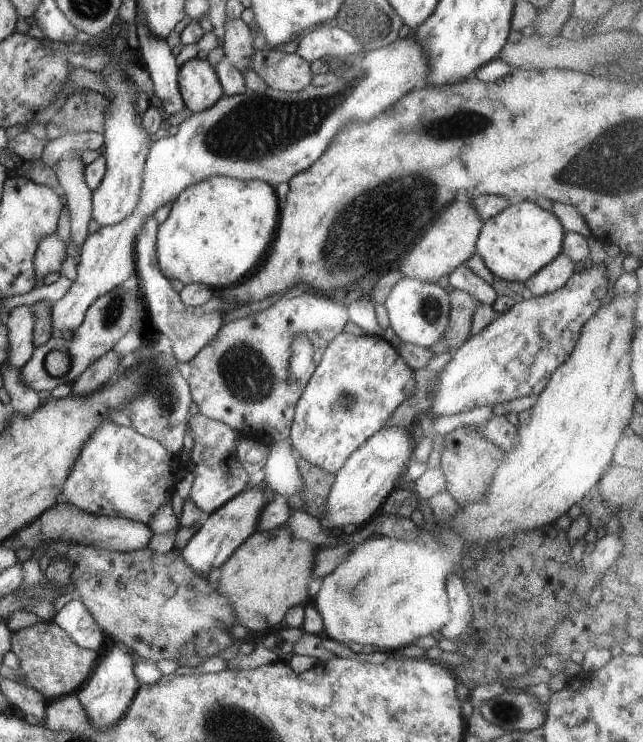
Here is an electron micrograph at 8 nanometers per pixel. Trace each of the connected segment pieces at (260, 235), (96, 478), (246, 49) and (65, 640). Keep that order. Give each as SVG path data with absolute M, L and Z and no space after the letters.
M210 176L188 186L173 202L166 220L158 226L157 262L162 274L170 281L180 280L183 285L208 286L215 293L250 278L263 263L262 258L270 250L278 228L280 208L276 193L276 188L257 179L244 181L224 176Z
M104 420L74 460L68 478L62 484L62 501L96 518L124 518L148 525L160 506L171 502L174 477L174 454L158 440L135 432L132 427L120 426Z
M228 16L225 18L224 29L222 50L226 55L225 60L243 74L245 70L251 68L250 60L255 52L253 46L255 35L241 19L228 18Z
M41 621L29 628L20 628L12 633L11 651L19 658L26 685L34 688L47 700L75 694L92 674L101 652L77 646L60 626L50 621Z

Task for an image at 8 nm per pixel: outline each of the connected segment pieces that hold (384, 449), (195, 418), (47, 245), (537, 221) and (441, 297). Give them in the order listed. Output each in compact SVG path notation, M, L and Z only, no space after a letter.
M389 426L368 438L358 450L354 450L342 468L334 474L334 484L326 496L324 514L320 524L328 530L344 529L347 525L356 527L367 524L381 511L384 500L390 492L401 486L411 457L414 457L415 444L410 427Z
M194 414L188 420L194 439L191 452L194 461L194 483L190 492L190 500L200 510L212 514L246 489L250 476L238 463L236 442L242 438L238 432L228 428L226 424L206 418L202 414Z
M56 233L46 236L37 248L33 261L36 278L41 280L50 273L61 272L62 262L67 257L67 244L62 238Z
M524 200L484 221L476 240L475 254L482 258L494 277L524 283L560 256L564 236L562 224L551 211Z
M403 278L392 288L384 308L389 316L390 327L404 343L430 348L442 341L448 326L450 298L448 292L438 283L424 282L414 278Z

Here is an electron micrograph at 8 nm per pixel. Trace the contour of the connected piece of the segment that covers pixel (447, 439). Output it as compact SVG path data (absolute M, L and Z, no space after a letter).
M478 425L456 428L444 436L443 446L439 468L445 476L446 491L454 497L460 508L466 506L466 502L480 500L490 486L494 470L504 458L505 451L486 440L484 434L478 432Z

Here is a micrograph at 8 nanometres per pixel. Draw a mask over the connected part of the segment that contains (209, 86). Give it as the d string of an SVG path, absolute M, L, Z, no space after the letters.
M193 58L178 70L178 86L185 108L193 113L208 110L225 95L208 60Z

